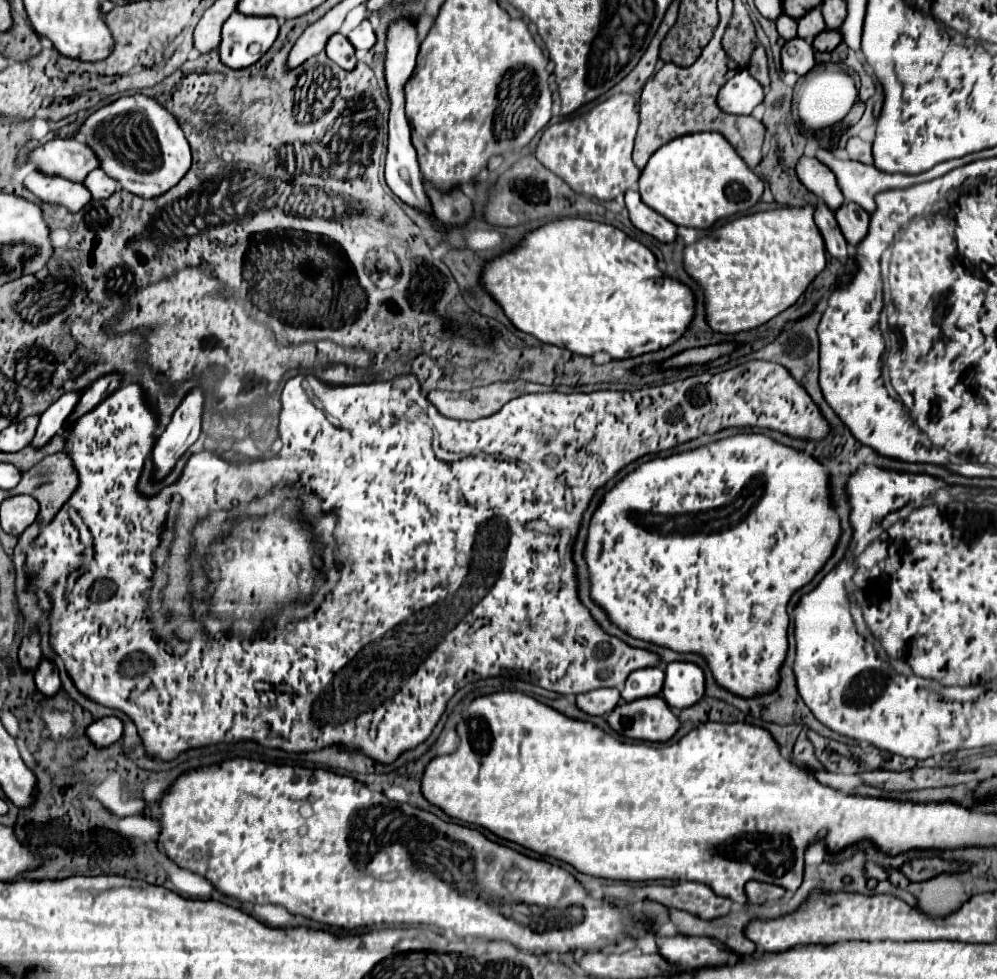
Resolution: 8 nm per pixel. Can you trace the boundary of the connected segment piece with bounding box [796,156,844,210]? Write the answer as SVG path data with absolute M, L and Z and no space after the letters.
M802 156L796 164L796 176L812 194L816 194L832 210L838 210L842 206L844 196L836 184L836 176L820 160Z

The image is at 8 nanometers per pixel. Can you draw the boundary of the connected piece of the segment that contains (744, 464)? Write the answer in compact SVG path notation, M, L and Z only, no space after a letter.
M736 434L696 450L648 460L628 472L614 484L612 490L604 494L602 502L592 514L584 546L584 560L590 572L590 598L606 612L610 622L628 636L670 648L678 654L700 654L718 686L742 698L756 698L758 694L770 694L770 690L778 686L778 670L782 668L782 662L788 654L790 618L786 606L792 594L812 582L812 578L824 568L836 550L840 534L840 516L830 504L830 478L826 478L826 470L822 470L822 466L818 466L810 454L778 444L764 434Z

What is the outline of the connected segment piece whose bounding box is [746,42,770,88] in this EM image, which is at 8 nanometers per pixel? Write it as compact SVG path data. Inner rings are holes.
M758 42L752 56L750 56L750 62L746 66L746 70L750 72L752 78L756 78L764 88L770 86L770 76L768 76L768 58L766 58L766 50L764 46Z

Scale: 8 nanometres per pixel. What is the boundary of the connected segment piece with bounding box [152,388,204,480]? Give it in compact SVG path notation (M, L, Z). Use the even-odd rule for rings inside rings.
M200 388L192 390L176 408L164 434L154 442L152 450L154 480L164 480L176 466L178 458L198 440L202 404L204 404L202 390Z

